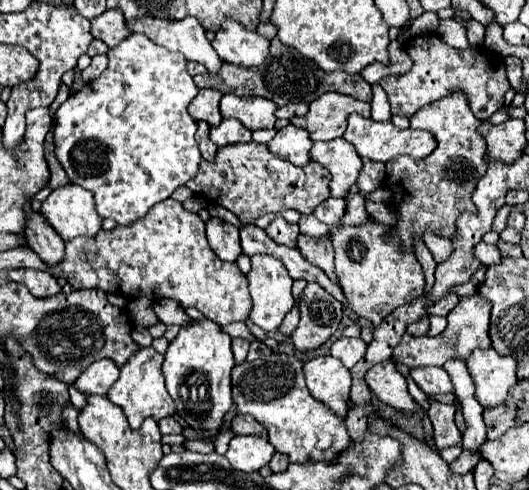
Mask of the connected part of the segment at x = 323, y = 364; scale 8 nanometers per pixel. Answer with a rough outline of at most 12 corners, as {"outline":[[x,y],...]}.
{"outline":[[328,354],[304,362],[312,398],[346,422],[350,370]]}

